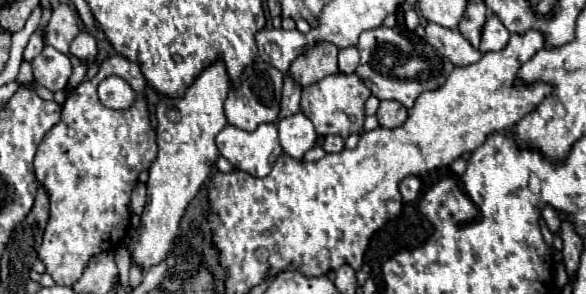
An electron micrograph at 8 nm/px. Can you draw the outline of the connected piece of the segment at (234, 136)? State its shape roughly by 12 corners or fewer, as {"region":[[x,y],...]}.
{"region":[[228,124],[216,146],[236,170],[266,178],[282,154],[276,124]]}

